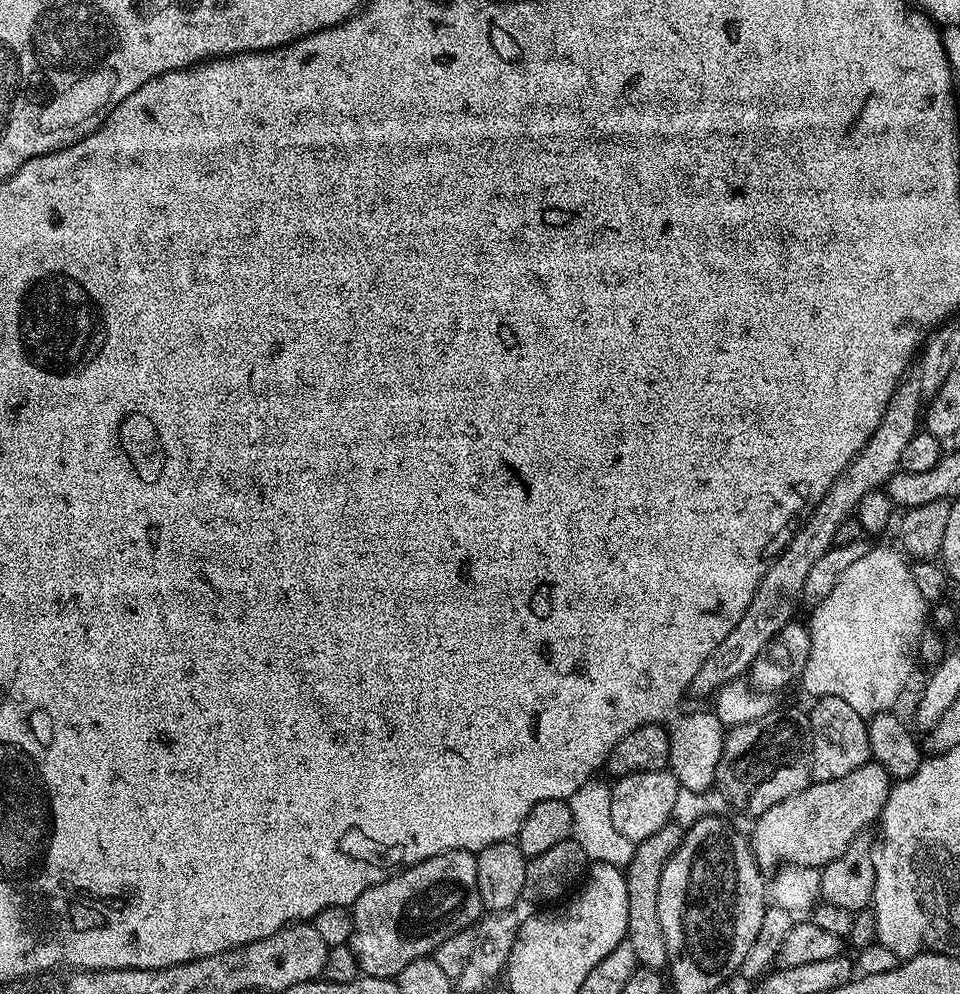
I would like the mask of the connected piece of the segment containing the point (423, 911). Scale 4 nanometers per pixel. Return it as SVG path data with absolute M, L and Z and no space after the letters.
M450 850L403 868L386 882L366 890L350 908L350 947L364 976L396 978L415 959L431 957L436 947L481 919L476 853Z

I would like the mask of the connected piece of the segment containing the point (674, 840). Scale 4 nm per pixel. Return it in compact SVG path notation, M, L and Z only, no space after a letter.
M669 822L650 834L650 838L639 841L633 850L633 857L623 869L626 878L626 902L628 903L627 944L636 955L637 965L641 968L667 969L666 938L662 934L662 922L658 922L658 882L662 882L662 870L666 862L678 850L684 839L685 829L679 828L676 822Z

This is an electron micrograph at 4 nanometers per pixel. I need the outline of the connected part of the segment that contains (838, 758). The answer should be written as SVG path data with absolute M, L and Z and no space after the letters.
M822 697L813 703L808 712L808 721L812 727L812 778L817 784L830 782L834 778L846 778L846 774L854 774L858 766L869 763L871 757L870 738L865 717L840 698Z

